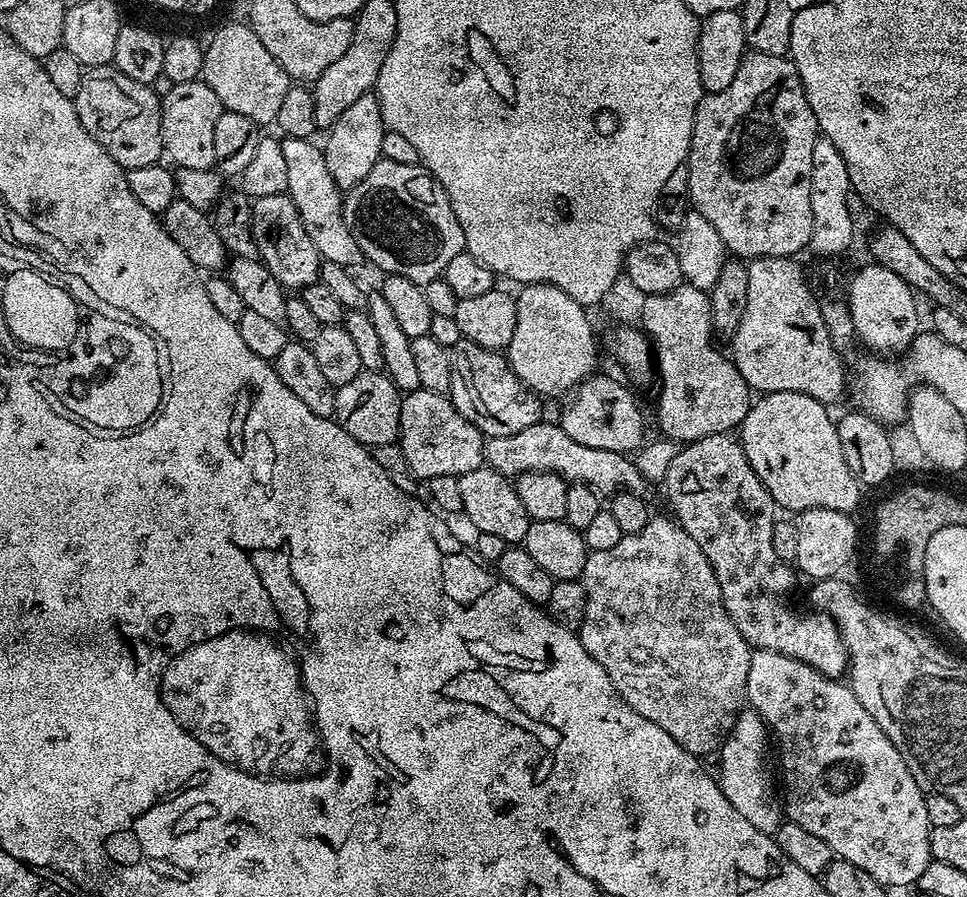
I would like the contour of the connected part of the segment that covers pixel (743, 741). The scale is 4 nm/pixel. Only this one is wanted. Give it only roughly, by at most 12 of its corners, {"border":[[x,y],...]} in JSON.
{"border":[[741,711],[718,749],[726,802],[769,834],[782,823],[770,733]]}

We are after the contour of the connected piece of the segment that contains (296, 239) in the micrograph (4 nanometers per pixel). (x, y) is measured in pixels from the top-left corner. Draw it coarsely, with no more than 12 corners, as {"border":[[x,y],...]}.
{"border":[[287,194],[252,200],[259,259],[285,290],[319,281],[320,255]]}

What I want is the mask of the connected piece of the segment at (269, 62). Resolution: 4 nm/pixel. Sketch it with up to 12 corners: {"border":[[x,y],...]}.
{"border":[[247,23],[206,40],[202,79],[225,110],[275,121],[290,77]]}

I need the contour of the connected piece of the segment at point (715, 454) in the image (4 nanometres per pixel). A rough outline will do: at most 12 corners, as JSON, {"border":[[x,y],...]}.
{"border":[[739,439],[683,445],[671,515],[702,546],[750,648],[823,676],[850,661],[835,620],[795,612],[778,509]]}

